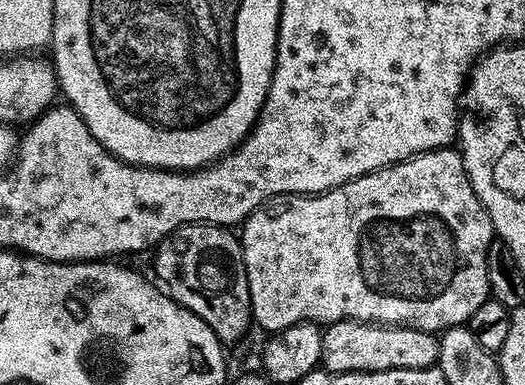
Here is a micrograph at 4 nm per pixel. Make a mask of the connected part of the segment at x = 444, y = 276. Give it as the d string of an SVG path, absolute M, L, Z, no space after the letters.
M453 147L418 153L416 157L410 157L408 161L399 161L395 165L388 165L385 169L364 173L353 181L328 189L326 193L274 197L245 218L239 229L239 240L247 271L253 321L261 324L269 335L280 333L282 329L299 325L303 321L314 323L368 321L387 325L406 325L408 329L418 329L424 333L437 335L444 330L464 326L469 317L475 315L478 307L491 297L487 259L491 256L489 244L495 241L493 221L489 218L483 203L477 198L473 184L469 182L464 159Z

